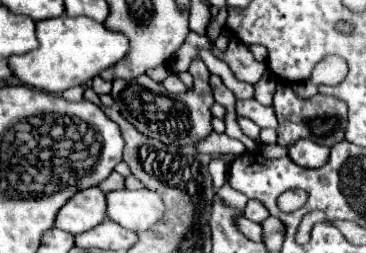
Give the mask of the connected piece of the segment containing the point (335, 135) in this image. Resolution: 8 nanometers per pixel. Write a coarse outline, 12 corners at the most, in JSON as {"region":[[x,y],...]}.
{"region":[[278,82],[278,144],[344,140],[346,104]]}

